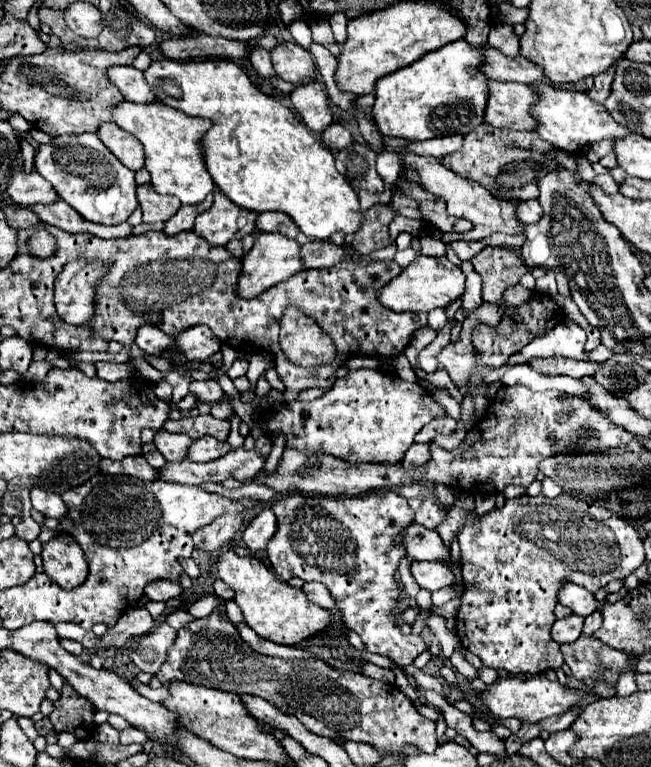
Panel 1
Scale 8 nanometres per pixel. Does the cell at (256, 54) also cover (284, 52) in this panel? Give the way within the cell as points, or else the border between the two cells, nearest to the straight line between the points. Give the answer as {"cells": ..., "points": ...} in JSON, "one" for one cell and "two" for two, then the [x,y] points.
{"cells":"two","points":[[270,52],[273,69],[275,69],[275,73],[278,75],[278,78]]}

